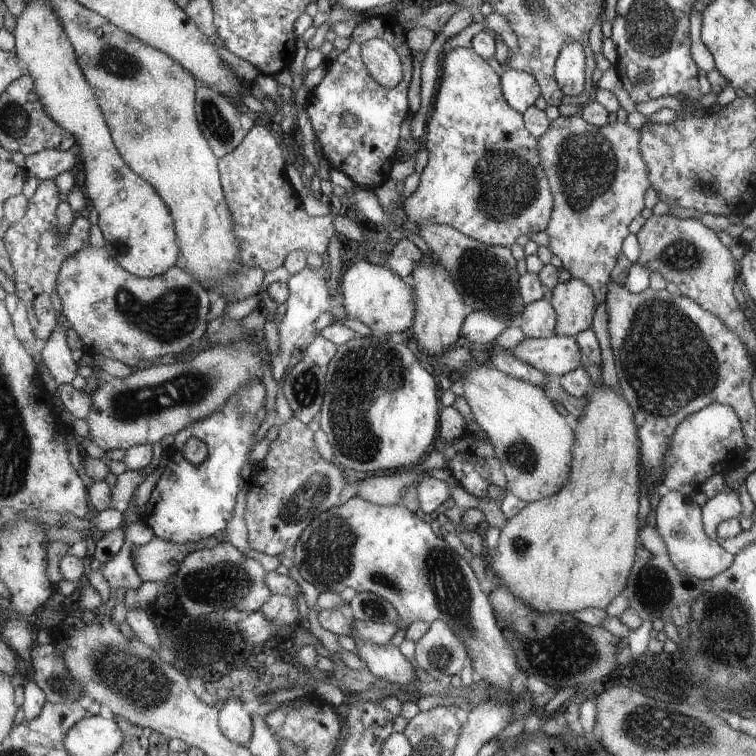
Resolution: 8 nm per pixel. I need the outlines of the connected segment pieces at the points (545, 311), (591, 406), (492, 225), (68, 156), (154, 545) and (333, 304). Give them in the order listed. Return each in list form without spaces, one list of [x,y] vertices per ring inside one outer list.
[[[538,300],[524,305],[522,314],[511,326],[518,327],[528,338],[550,338],[556,335],[558,315],[548,300]]]
[[[607,385],[595,386],[594,390],[587,394],[588,404],[580,416],[580,420],[575,422],[576,435],[580,436],[580,446],[576,446],[576,466],[571,466],[572,482],[568,482],[568,486],[564,486],[564,490],[560,490],[560,494],[555,494],[550,498],[538,502],[527,504],[511,519],[506,520],[506,524],[500,529],[498,546],[492,552],[485,554],[486,561],[489,563],[491,570],[490,576],[495,583],[507,586],[516,598],[520,598],[524,604],[528,604],[534,610],[540,611],[540,614],[570,614],[579,613],[580,610],[586,609],[606,609],[608,604],[624,590],[626,582],[628,582],[628,574],[632,570],[634,564],[634,552],[636,552],[636,544],[638,544],[638,494],[640,494],[640,454],[641,444],[638,444],[639,425],[635,421],[635,411],[632,410],[631,403],[624,398],[623,394],[614,392]]]
[[[457,47],[446,53],[442,60],[442,81],[438,94],[434,96],[431,111],[426,120],[426,150],[428,150],[428,163],[420,173],[420,182],[416,191],[408,198],[403,198],[401,203],[401,214],[405,219],[417,224],[437,224],[446,225],[458,230],[464,236],[477,240],[488,246],[511,247],[518,236],[526,234],[530,236],[532,233],[541,232],[547,229],[550,224],[551,210],[553,208],[553,196],[550,192],[550,185],[546,180],[546,174],[540,166],[539,155],[537,154],[537,138],[527,129],[526,120],[523,114],[520,114],[513,108],[506,99],[502,91],[502,79],[488,65],[488,60],[483,55],[476,54],[469,47]]]
[[[46,149],[36,154],[27,155],[23,169],[28,177],[37,178],[40,181],[56,178],[58,174],[69,171],[79,162],[78,156],[70,150],[61,151]]]
[[[219,532],[210,538],[194,544],[170,544],[161,538],[154,537],[145,545],[133,546],[130,560],[142,578],[142,583],[164,582],[180,568],[180,563],[192,548],[208,549],[226,541],[226,532]]]
[[[307,265],[304,270],[300,270],[298,274],[290,276],[289,282],[289,299],[287,300],[287,310],[284,312],[284,318],[279,326],[278,344],[282,354],[284,354],[284,363],[290,360],[292,350],[296,348],[296,342],[303,342],[304,338],[314,330],[314,322],[320,314],[335,312],[338,319],[344,322],[345,318],[349,318],[346,310],[339,311],[340,299],[342,294],[332,295],[328,288],[327,280],[320,278],[311,266]]]

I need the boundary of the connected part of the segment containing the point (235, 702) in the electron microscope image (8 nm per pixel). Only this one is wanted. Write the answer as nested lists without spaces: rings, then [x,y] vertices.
[[[229,698],[220,708],[220,726],[223,733],[238,746],[247,746],[252,736],[252,715],[244,710],[243,700]]]

